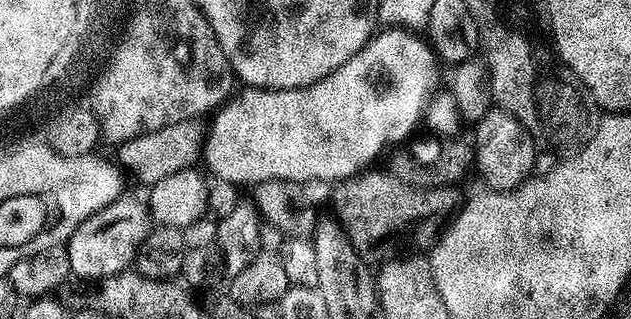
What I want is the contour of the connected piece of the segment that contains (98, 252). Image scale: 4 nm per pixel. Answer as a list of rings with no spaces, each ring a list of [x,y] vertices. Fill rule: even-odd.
[[[120,196],[89,219],[85,219],[85,223],[81,223],[65,242],[72,274],[76,278],[87,277],[88,282],[93,282],[132,268],[139,248],[152,229],[153,222],[146,204],[142,200],[134,201],[131,197]]]

